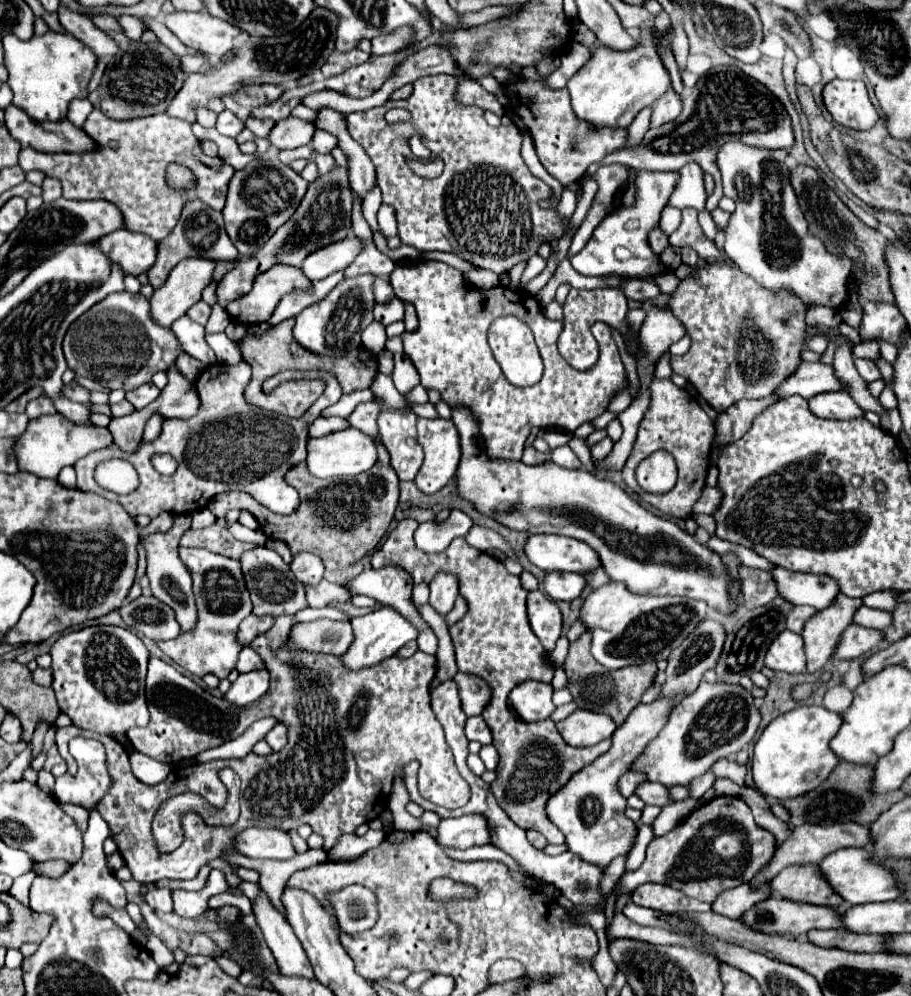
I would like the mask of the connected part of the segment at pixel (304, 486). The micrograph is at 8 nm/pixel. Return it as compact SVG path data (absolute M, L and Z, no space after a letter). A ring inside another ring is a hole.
M376 442L376 448L376 464L368 472L352 478L320 480L308 472L304 462L290 468L286 474L286 482L290 482L290 486L294 486L300 494L300 508L290 516L270 512L246 492L224 492L210 500L208 510L218 518L226 516L226 512L232 508L248 510L256 516L262 532L268 538L286 542L294 556L312 552L322 558L326 570L346 570L378 546L394 518L394 510L398 504L398 476L390 466L386 448L380 442Z

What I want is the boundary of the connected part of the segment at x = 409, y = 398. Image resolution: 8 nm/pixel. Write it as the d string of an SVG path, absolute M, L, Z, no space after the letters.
M418 384L408 394L404 394L404 400L406 400L406 408L412 410L414 404L426 404L428 402L428 392L422 384Z

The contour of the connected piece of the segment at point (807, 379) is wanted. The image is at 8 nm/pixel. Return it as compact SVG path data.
M802 362L800 368L776 390L780 398L800 394L804 398L814 398L822 392L844 390L846 384L836 378L834 366L822 362Z

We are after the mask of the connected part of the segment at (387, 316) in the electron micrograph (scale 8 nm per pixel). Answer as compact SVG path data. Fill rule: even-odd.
M396 296L388 304L384 304L384 306L380 302L376 302L376 306L374 306L374 318L378 322L382 322L384 326L388 326L390 322L402 320L402 316L404 316L404 304Z

